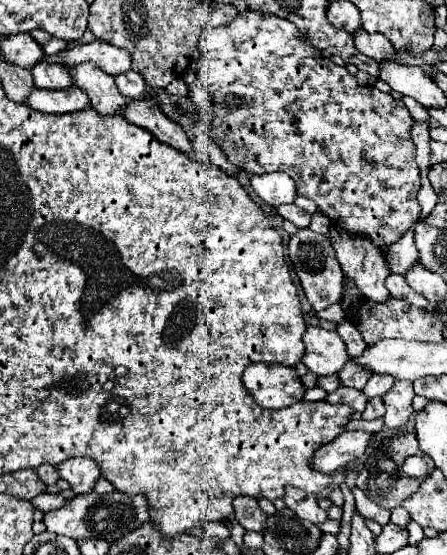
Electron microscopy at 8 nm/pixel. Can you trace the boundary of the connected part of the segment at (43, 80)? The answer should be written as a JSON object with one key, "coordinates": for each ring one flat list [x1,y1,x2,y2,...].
{"coordinates":[[38,62,32,68,34,84,38,88,48,88,48,90,62,90,72,86,70,80,70,68,64,64,52,64,52,62]]}

